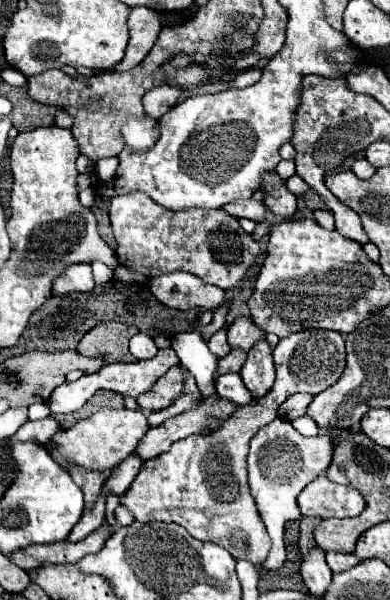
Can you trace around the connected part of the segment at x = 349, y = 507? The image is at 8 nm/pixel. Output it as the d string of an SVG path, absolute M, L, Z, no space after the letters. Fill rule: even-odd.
M318 476L300 492L298 506L300 506L300 512L310 518L354 518L364 510L364 498L352 486L334 484L326 476Z

